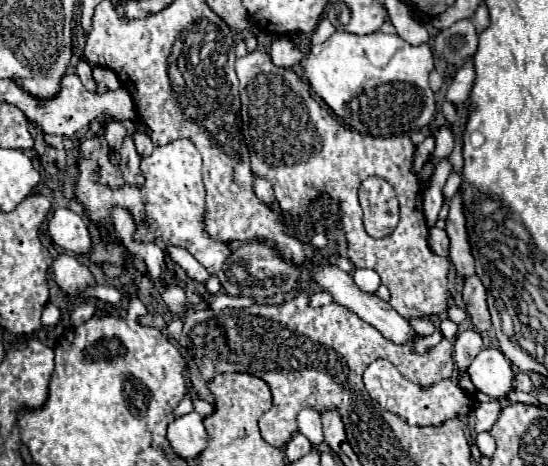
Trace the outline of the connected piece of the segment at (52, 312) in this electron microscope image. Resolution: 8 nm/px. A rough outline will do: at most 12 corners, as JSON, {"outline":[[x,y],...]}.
{"outline":[[49,302],[42,312],[43,326],[53,326],[61,316],[59,308]]}

